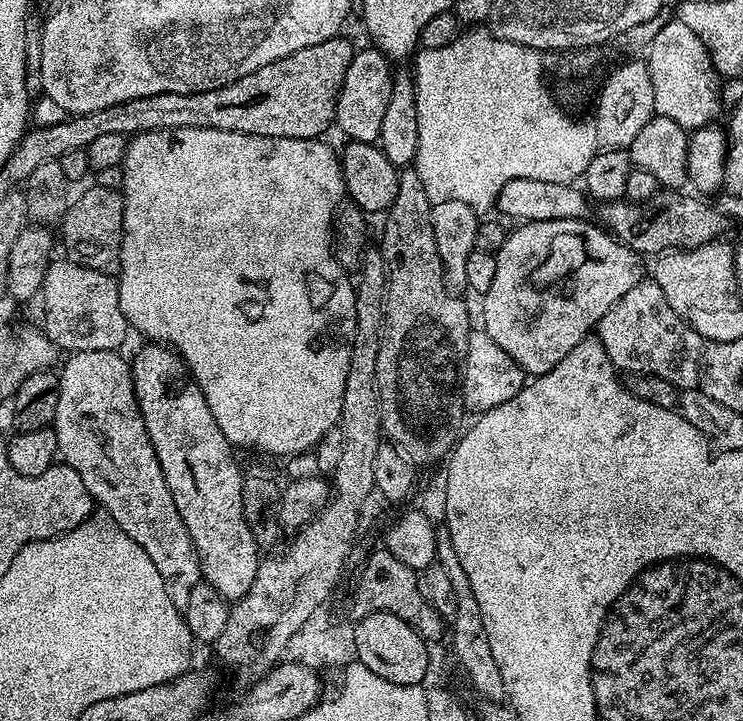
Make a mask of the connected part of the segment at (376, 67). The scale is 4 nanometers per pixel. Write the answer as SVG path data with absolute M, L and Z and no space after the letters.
M375 46L360 48L353 54L349 69L346 70L341 92L336 100L335 127L341 128L348 135L349 141L357 140L363 144L376 144L382 130L382 117L386 114L386 105L390 103L393 65L387 56Z

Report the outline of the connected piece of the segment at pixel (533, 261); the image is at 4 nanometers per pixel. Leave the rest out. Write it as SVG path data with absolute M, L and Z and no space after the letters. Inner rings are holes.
M587 219L530 220L516 226L520 228L513 227L506 242L494 253L494 283L482 298L482 331L490 334L490 338L494 338L494 342L498 342L498 346L502 346L529 377L535 378L559 368L560 363L568 359L570 350L589 337L591 328L593 331L599 325L606 310L610 310L610 306L614 306L614 302L645 275L646 268L640 265L641 253L633 252L603 227L588 223Z

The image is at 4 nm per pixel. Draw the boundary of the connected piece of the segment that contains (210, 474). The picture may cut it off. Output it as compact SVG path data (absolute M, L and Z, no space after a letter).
M155 342L145 345L130 360L142 420L158 454L166 486L170 486L174 506L178 506L178 514L186 522L200 560L203 583L214 586L224 600L235 602L254 586L262 559L262 552L256 549L257 533L249 526L242 506L245 473L240 472L234 446L214 422L202 390L179 352Z

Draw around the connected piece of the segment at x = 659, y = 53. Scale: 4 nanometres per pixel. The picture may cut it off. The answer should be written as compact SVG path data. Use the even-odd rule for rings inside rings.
M674 18L658 34L646 49L646 63L650 70L650 83L654 86L654 113L662 118L671 118L685 130L704 128L713 123L720 112L721 77L712 65L702 38L686 26L679 18Z

